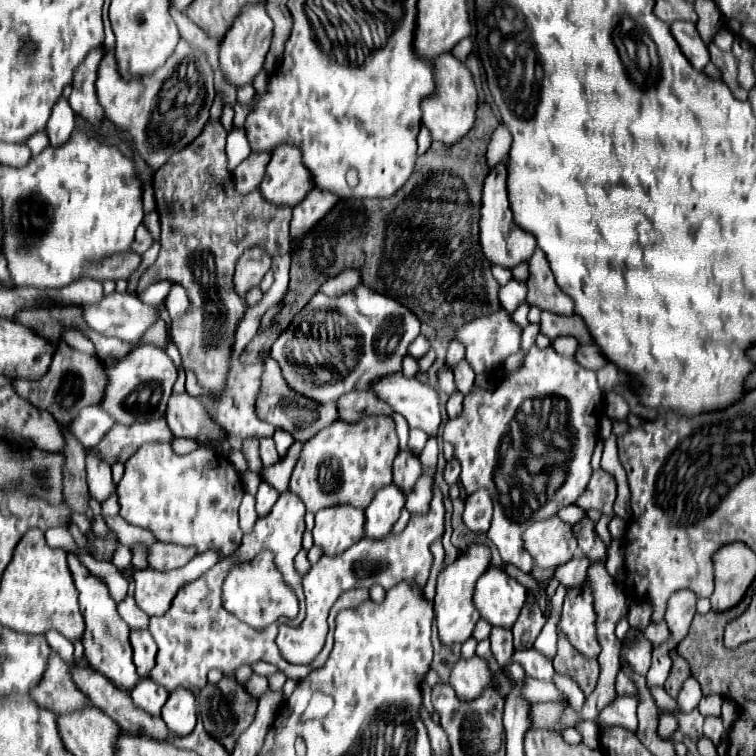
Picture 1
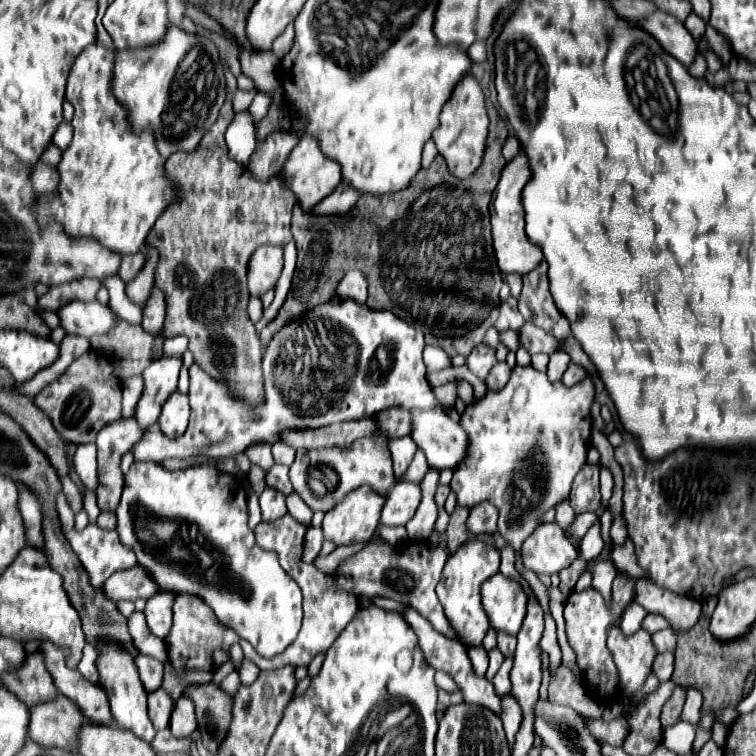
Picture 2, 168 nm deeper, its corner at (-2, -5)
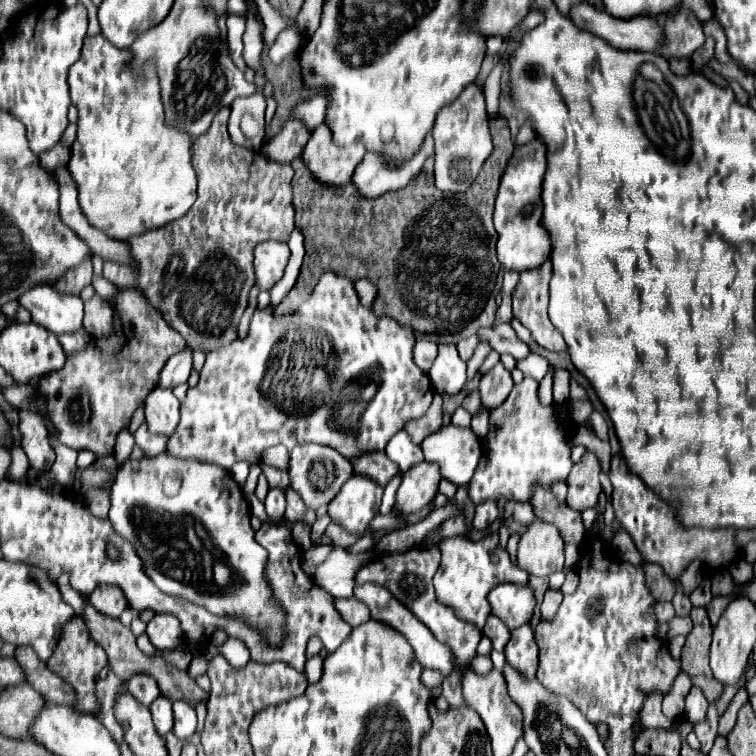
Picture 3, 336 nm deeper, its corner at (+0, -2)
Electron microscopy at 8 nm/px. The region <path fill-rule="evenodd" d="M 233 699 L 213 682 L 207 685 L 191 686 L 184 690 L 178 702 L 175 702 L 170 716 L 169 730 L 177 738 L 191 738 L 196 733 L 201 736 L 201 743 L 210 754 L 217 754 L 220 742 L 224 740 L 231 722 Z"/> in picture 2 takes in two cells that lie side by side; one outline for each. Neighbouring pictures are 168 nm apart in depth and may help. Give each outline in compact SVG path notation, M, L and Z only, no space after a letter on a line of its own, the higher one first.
M213 682L191 686L183 695L194 702L201 743L210 754L216 755L231 722L233 699Z
M181 695L170 716L169 730L177 738L191 738L198 733L194 702Z

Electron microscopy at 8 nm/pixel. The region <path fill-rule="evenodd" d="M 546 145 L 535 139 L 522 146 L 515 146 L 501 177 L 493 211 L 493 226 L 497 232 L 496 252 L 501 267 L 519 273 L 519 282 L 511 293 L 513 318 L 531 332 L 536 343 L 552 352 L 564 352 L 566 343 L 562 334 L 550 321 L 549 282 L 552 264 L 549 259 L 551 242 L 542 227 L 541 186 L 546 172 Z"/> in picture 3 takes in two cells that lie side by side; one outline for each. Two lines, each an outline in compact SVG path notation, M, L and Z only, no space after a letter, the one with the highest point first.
M535 139L522 146L515 146L501 177L493 211L493 226L497 232L496 252L501 267L516 273L537 268L549 259L551 242L542 227L541 186L546 172L546 145Z
M546 259L537 268L526 269L519 273L519 282L511 293L513 318L520 320L522 325L531 332L531 336L539 346L546 348L546 350L552 350L552 352L564 352L566 350L564 338L560 331L556 329L554 323L550 321L548 314L551 274L552 264L550 259Z

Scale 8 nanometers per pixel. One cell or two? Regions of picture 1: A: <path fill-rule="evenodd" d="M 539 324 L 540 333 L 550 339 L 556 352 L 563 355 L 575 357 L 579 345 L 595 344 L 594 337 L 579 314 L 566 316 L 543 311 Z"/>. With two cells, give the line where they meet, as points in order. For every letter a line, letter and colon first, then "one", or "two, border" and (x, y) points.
A: two, border (552, 342), (557, 336), (566, 335), (571, 336), (579, 344)

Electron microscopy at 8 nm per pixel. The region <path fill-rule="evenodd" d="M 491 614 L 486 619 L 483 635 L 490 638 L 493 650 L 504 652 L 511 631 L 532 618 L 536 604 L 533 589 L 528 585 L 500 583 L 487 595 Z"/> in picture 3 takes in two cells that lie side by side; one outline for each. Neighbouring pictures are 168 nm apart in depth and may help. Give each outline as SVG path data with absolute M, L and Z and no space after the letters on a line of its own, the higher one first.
M500 583L491 588L487 600L493 616L511 631L530 621L536 604L530 586L511 583Z
M491 613L488 619L486 619L483 635L490 638L493 650L504 652L506 644L508 644L511 637L511 630L497 616L493 616Z

